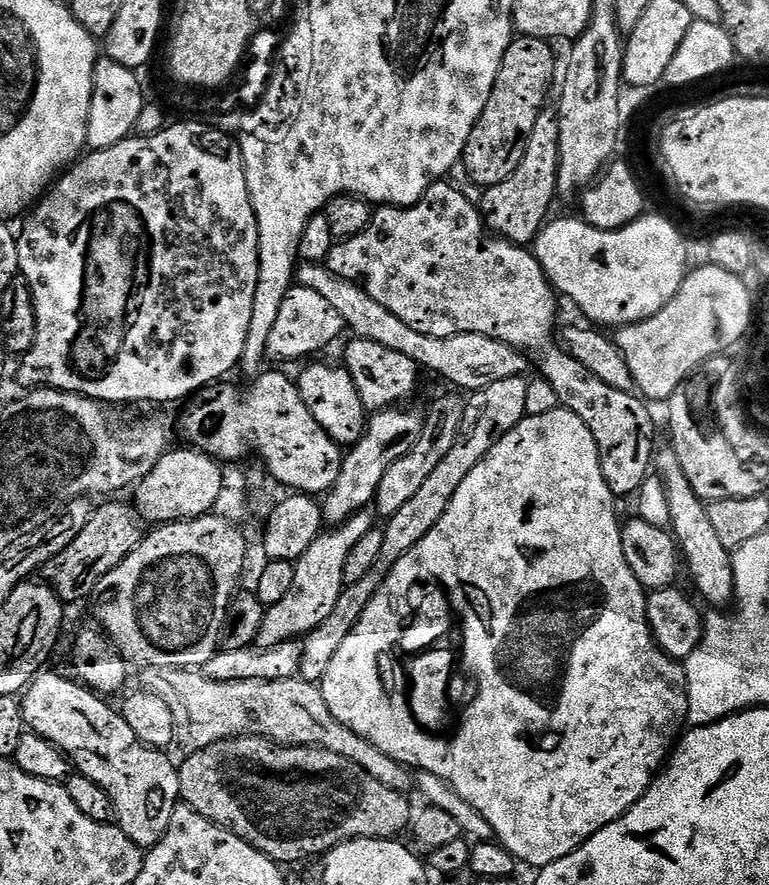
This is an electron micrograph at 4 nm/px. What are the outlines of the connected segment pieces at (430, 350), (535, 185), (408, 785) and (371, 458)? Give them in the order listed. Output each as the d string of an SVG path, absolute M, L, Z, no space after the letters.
M301 263L295 269L294 280L299 287L322 294L322 298L326 298L326 302L330 302L330 306L334 306L334 310L342 314L344 323L353 337L378 342L378 346L390 346L390 350L398 350L398 354L414 358L414 362L420 365L425 373L437 372L442 379L453 384L449 384L453 389L471 394L490 386L490 382L502 382L502 378L514 378L527 373L529 361L519 348L506 342L498 342L494 338L486 338L482 334L463 332L450 338L418 334L418 330L413 330L411 326L406 326L406 322L394 318L394 314L390 314L386 306L378 306L378 302L374 302L374 298L370 298L366 290L338 278L324 264Z
M545 106L538 114L538 122L534 122L534 130L526 141L526 154L522 154L522 162L518 162L518 170L506 178L506 182L498 182L498 186L484 189L484 197L478 205L480 215L486 218L486 224L495 235L511 244L528 246L535 241L536 235L549 219L548 211L552 203L557 203L558 193L558 130L560 118L557 109Z
M170 668L152 670L147 673L151 691L156 692L170 706L170 714L174 714L175 743L184 747L185 753L197 752L206 746L214 746L214 742L229 740L235 736L261 736L267 740L278 742L282 746L310 746L330 750L330 754L342 754L342 758L350 758L354 766L362 766L366 774L372 775L382 786L390 786L390 790L411 793L414 788L414 776L405 765L400 764L390 754L382 754L378 746L366 742L350 726L342 726L334 714L330 714L330 706L326 706L326 698L317 685L299 678L295 680L279 680L266 682L214 682L214 678L206 678L203 671L190 668Z
M399 407L377 412L369 419L362 438L358 443L351 445L344 452L342 470L338 474L338 482L334 482L332 489L322 496L322 507L324 509L324 523L335 526L349 520L355 512L365 511L375 501L378 494L378 486L382 483L382 477L386 470L398 462L418 442L420 431L424 425L421 413L400 412Z

